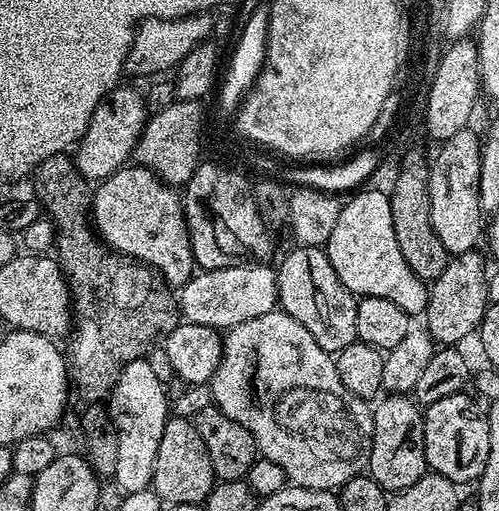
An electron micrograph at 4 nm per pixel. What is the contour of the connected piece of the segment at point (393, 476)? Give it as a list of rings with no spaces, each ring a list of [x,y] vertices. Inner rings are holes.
[[[386,395],[373,406],[372,412],[374,434],[372,435],[372,451],[368,466],[369,476],[373,477],[374,481],[380,483],[380,487],[387,491],[412,487],[412,483],[423,480],[428,473],[425,461],[423,410],[418,402],[409,396]]]

